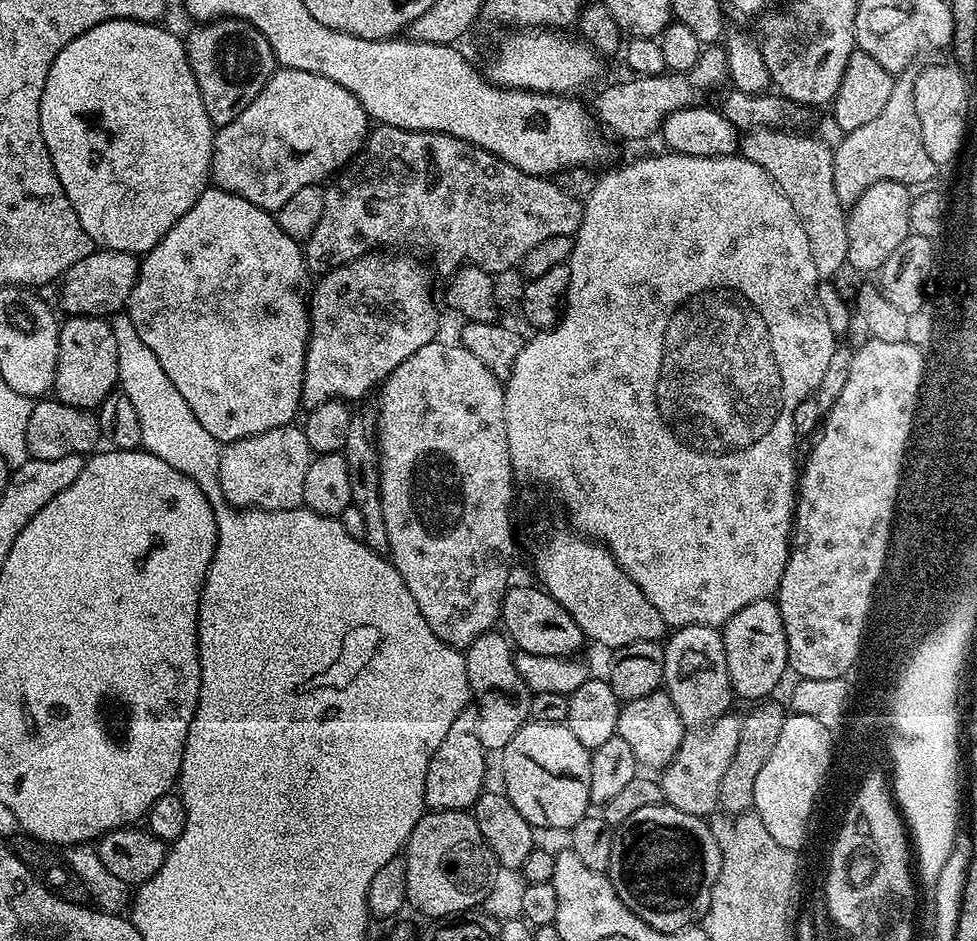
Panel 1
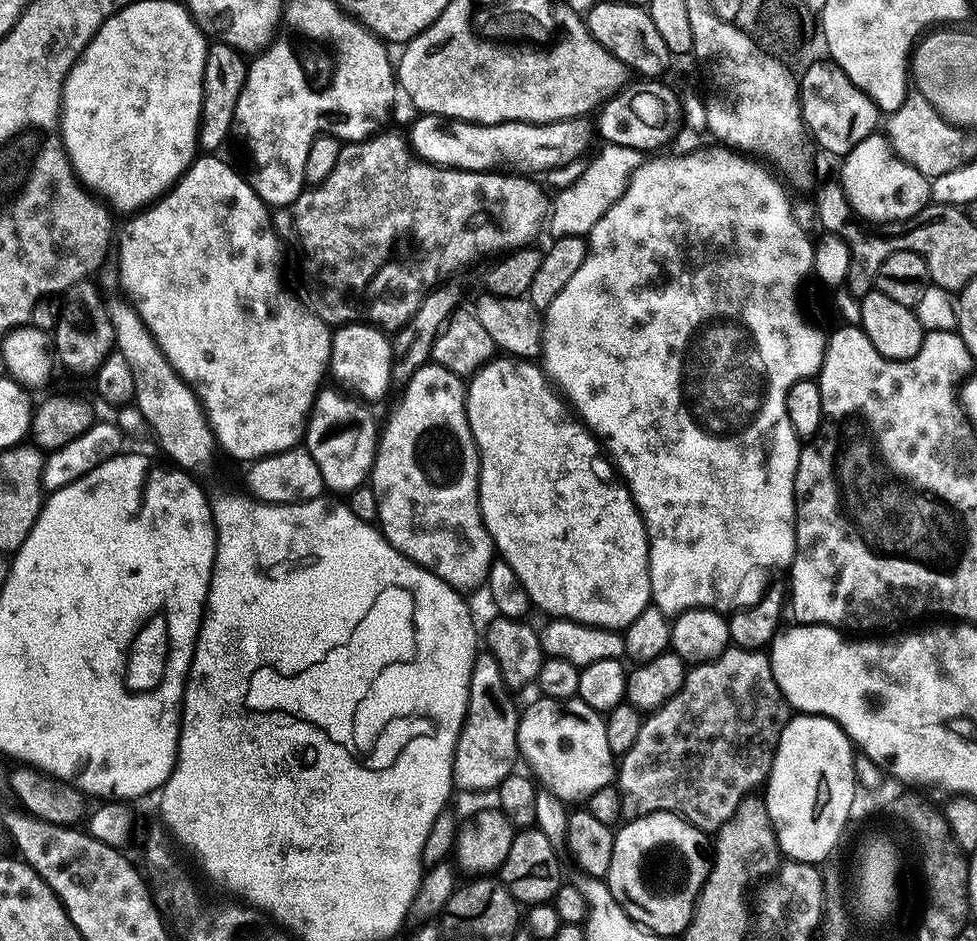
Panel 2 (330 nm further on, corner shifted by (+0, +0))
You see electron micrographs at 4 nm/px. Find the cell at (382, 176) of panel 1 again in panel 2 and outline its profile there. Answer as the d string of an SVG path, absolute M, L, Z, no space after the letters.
M389 130L381 131L379 134L373 134L366 140L358 140L355 142L348 142L343 145L338 154L338 162L334 162L334 170L330 170L330 174L322 181L321 184L315 186L305 187L304 191L300 193L300 197L290 205L290 213L292 212L292 224L296 227L296 236L300 239L300 248L304 251L304 288L308 291L306 295L307 303L310 305L313 312L315 312L318 318L322 318L330 326L339 326L344 324L355 324L357 322L363 322L365 324L376 325L377 328L383 330L391 330L390 328L396 328L396 330L403 329L404 325L407 324L410 317L420 309L420 303L424 301L425 296L432 291L433 288L445 283L455 272L460 272L463 268L468 268L471 264L476 264L479 260L484 260L487 256L491 258L499 257L501 254L507 254L512 251L513 248L523 248L531 245L532 240L545 227L546 221L549 219L550 213L550 200L547 196L544 197L544 192L535 184L535 179L529 178L524 174L505 174L500 170L493 170L491 172L464 172L460 168L441 168L439 164L427 164L425 160L421 160L415 152L412 151L412 145L407 139L404 140L396 132L388 132Z

